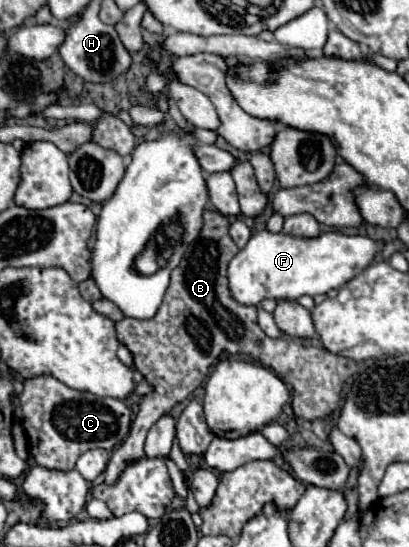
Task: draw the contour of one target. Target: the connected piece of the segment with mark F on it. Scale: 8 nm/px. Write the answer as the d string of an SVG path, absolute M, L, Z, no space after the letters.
M260 231L250 237L244 249L240 249L228 263L230 295L242 303L258 307L262 299L298 299L302 295L320 295L332 289L340 289L344 283L360 275L372 265L374 255L384 243L372 241L362 235L342 235L338 231L324 233L314 239L300 239L284 233Z

